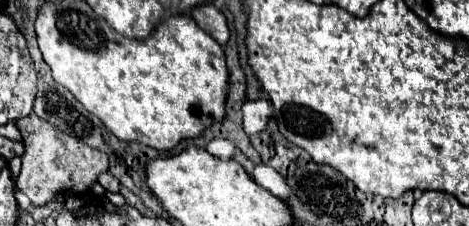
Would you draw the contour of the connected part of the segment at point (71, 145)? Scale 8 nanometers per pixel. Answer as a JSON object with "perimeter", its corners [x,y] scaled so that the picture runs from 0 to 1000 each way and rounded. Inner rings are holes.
{"perimeter":[[[64,504],[34,531],[34,558],[47,593],[51,628],[51,690],[47,690],[47,752],[34,788],[34,832],[51,850],[72,912],[94,912],[111,885],[124,885],[124,858],[145,867],[149,850],[175,858],[192,841],[196,805],[209,796],[209,770],[230,752],[230,690],[217,664],[192,655],[188,637],[171,628],[158,602],[136,593],[107,540],[85,531],[81,513]]]}

